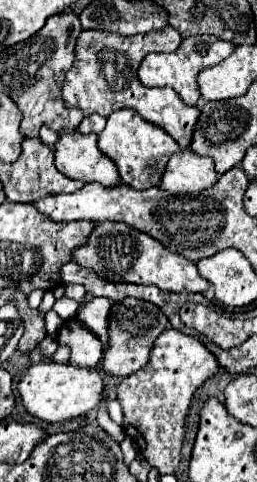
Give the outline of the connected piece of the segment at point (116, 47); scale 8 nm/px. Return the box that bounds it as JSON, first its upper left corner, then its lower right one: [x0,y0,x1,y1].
[63,26,199,148]

